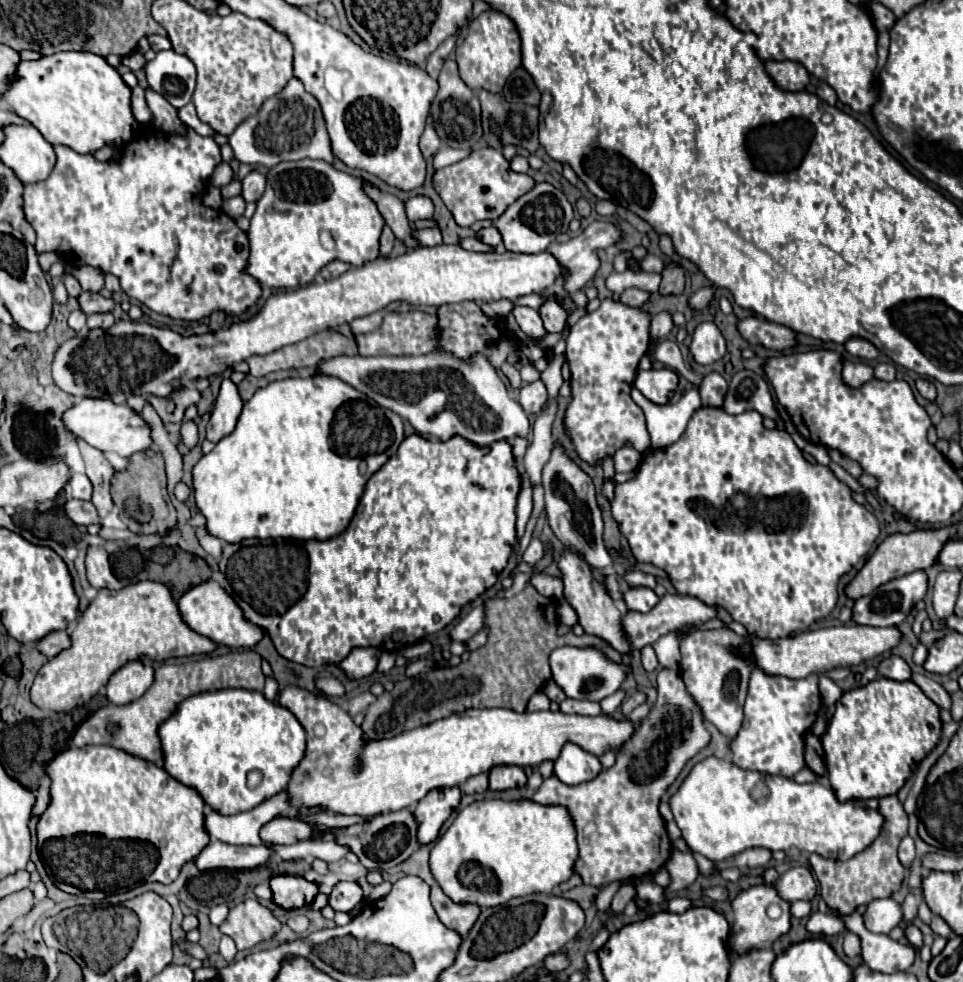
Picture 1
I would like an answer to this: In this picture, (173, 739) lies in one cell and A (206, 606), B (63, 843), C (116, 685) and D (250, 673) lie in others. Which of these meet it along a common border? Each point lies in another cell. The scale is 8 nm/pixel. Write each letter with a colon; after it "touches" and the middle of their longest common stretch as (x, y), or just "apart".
A: apart
B: touches (185, 785)
C: apart
D: touches (188, 697)

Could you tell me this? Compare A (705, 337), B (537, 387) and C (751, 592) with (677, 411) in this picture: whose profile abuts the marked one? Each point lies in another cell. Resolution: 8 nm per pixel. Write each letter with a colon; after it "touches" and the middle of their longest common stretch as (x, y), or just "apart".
A: apart
B: apart
C: touches (682, 432)

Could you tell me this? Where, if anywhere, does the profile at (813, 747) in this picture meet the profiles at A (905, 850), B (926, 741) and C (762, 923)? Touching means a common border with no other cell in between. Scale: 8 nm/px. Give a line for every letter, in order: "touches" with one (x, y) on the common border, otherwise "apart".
A: apart
B: touches (823, 756)
C: apart

